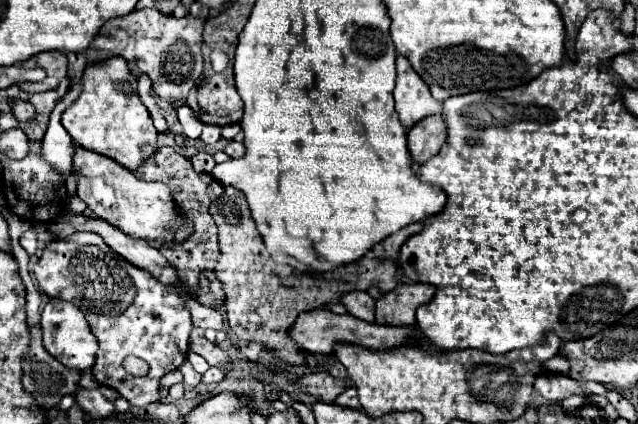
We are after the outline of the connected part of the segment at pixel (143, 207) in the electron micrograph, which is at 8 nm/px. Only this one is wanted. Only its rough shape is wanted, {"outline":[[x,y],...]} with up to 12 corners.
{"outline":[[74,147],[76,193],[132,237],[184,241],[166,183]]}

